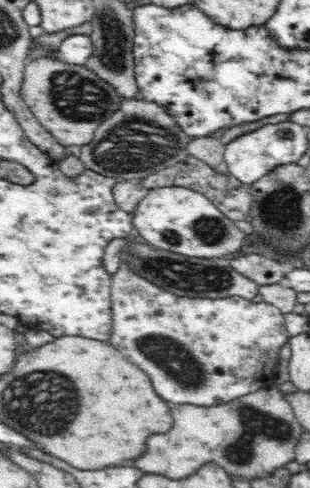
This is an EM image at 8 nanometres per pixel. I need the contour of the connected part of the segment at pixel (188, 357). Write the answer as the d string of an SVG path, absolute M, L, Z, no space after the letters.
M123 263L119 271L112 276L110 314L112 316L113 328L110 332L111 344L117 350L121 350L133 364L137 364L141 370L145 370L145 374L149 376L153 388L155 388L155 392L163 400L175 402L175 404L217 406L272 385L272 381L275 379L275 367L279 362L279 351L285 344L289 343L291 338L286 329L284 314L273 304L264 303L263 301L259 302L259 304L253 304L253 302L249 302L249 300L241 296L230 296L227 298L185 298L185 296L175 296L175 294L171 296L171 292L167 292L167 290L152 284L143 276L135 274L131 268L128 268Z

